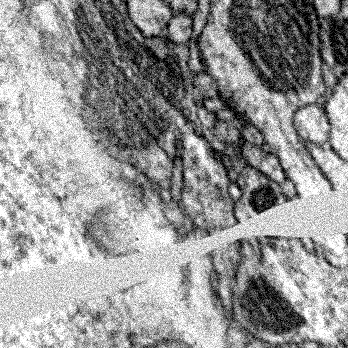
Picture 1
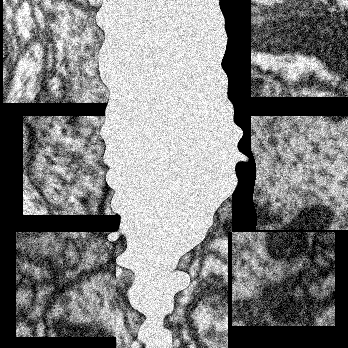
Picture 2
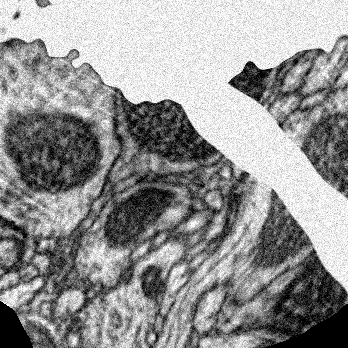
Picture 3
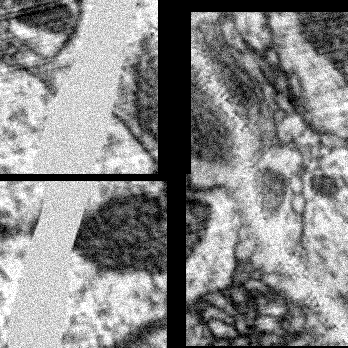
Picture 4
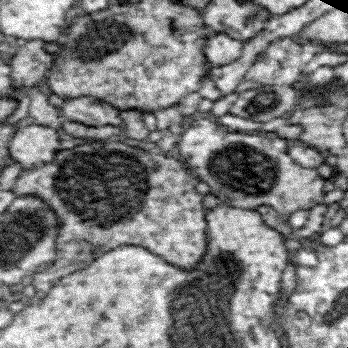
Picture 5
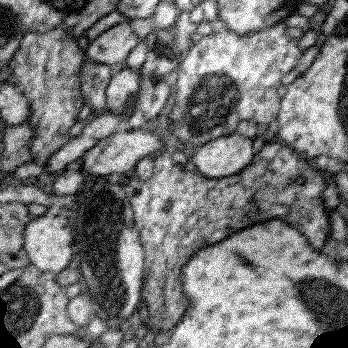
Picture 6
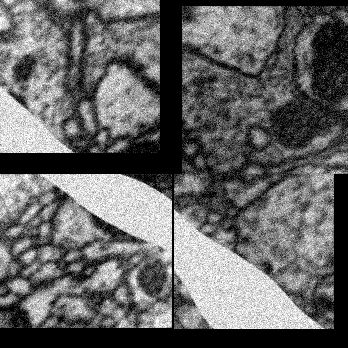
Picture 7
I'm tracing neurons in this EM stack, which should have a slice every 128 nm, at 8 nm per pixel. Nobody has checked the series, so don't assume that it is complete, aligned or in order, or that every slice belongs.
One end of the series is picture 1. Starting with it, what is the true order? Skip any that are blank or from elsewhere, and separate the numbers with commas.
1, 3, 4, 5, 7, 2, 6

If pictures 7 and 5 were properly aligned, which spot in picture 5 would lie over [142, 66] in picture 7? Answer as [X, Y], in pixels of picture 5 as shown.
[220, 260]

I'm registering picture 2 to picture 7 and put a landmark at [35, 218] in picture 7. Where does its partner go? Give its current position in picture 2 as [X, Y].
[137, 318]

